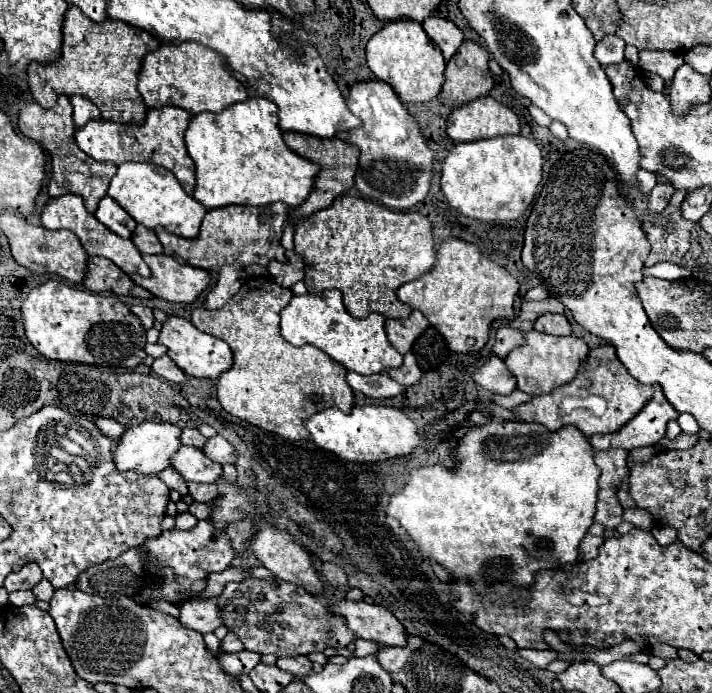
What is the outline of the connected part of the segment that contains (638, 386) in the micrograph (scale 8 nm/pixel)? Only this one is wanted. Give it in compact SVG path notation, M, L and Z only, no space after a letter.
M605 344L591 350L587 362L581 366L577 376L569 384L555 388L551 394L535 396L531 402L513 408L513 412L517 420L539 422L551 432L573 424L589 438L593 434L609 434L625 426L639 412L639 408L643 408L647 400L651 400L651 396L653 386L635 380L617 358L615 348Z

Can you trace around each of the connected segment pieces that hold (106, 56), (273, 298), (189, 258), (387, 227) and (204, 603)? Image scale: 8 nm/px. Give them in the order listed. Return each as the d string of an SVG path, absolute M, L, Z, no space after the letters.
M69 8L63 20L63 56L61 60L51 64L39 64L39 62L31 62L27 68L27 82L31 88L31 94L35 98L37 104L41 104L43 108L51 108L57 104L57 98L61 94L67 96L83 96L89 98L99 110L103 120L115 120L119 124L143 124L145 114L147 114L147 106L141 98L141 94L137 92L137 74L143 62L143 56L147 54L147 50L155 50L159 48L159 40L155 36L151 36L145 30L139 30L135 26L129 26L127 22L121 20L107 20L103 24L95 24L93 20L89 20L87 16L83 16L83 12L79 8Z
M271 278L249 280L221 310L195 308L191 324L225 340L233 350L233 368L217 380L221 406L229 414L285 440L307 440L309 432L303 422L325 408L351 412L353 390L345 380L347 370L343 364L315 346L291 346L279 334L279 312L289 304L291 296L291 290L281 288Z
M273 202L271 206L223 206L209 210L205 214L199 238L187 240L171 232L165 232L163 228L157 228L155 234L161 240L167 256L187 262L195 268L215 270L225 264L267 266L271 260L279 260L279 262L287 260L285 248L281 246L281 236L283 236L283 224L289 218L289 214L291 208L283 202Z
M349 194L337 196L329 208L323 208L323 210L311 214L309 218L305 218L303 222L297 224L297 228L295 228L295 252L301 254L303 260L305 260L305 266L307 266L307 268L305 268L305 284L307 284L307 288L309 288L309 292L311 292L311 294L321 294L321 292L327 290L327 288L337 288L337 290L341 290L345 310L347 310L351 316L355 316L355 318L365 318L365 316L371 314L371 312L379 312L379 314L383 314L383 316L387 316L387 318L407 318L407 316L409 316L409 306L403 304L403 302L395 296L395 290L397 290L399 286L403 286L405 282L411 282L411 280L415 280L415 278L419 278L419 276L427 274L427 272L435 266L435 260L437 260L435 248L433 248L433 226L431 226L431 222L429 222L423 214L419 214L419 212L395 212L395 210L389 210L389 208L385 208L385 206L381 206L381 204L371 202L371 200L363 200L363 198L359 198L359 196L349 196Z
M203 598L185 600L181 604L179 622L187 628L193 628L193 630L201 632L201 634L213 632L215 628L219 628L223 624L219 600L217 598L211 598L211 600L203 600Z

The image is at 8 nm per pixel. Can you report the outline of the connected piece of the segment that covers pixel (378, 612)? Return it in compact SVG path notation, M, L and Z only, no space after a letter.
M341 600L337 606L333 606L333 612L343 616L355 636L363 640L375 640L385 646L407 644L407 632L403 624L385 606Z

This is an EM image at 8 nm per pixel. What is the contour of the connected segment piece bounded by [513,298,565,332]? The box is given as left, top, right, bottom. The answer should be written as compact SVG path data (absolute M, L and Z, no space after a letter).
M547 298L547 300L539 300L539 302L523 300L521 314L519 314L519 318L513 320L513 326L521 328L523 332L529 332L529 330L533 330L533 324L541 314L547 314L547 312L563 314L563 310L565 310L565 306L557 298Z

